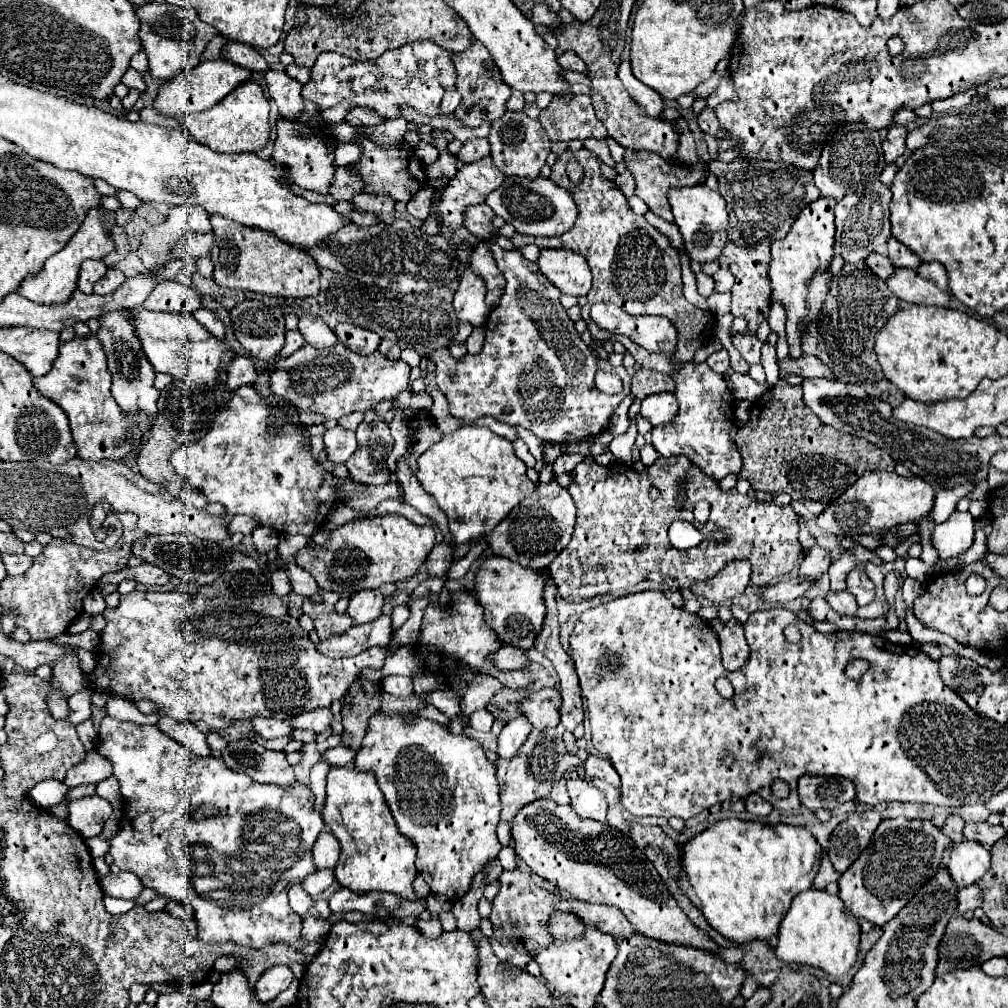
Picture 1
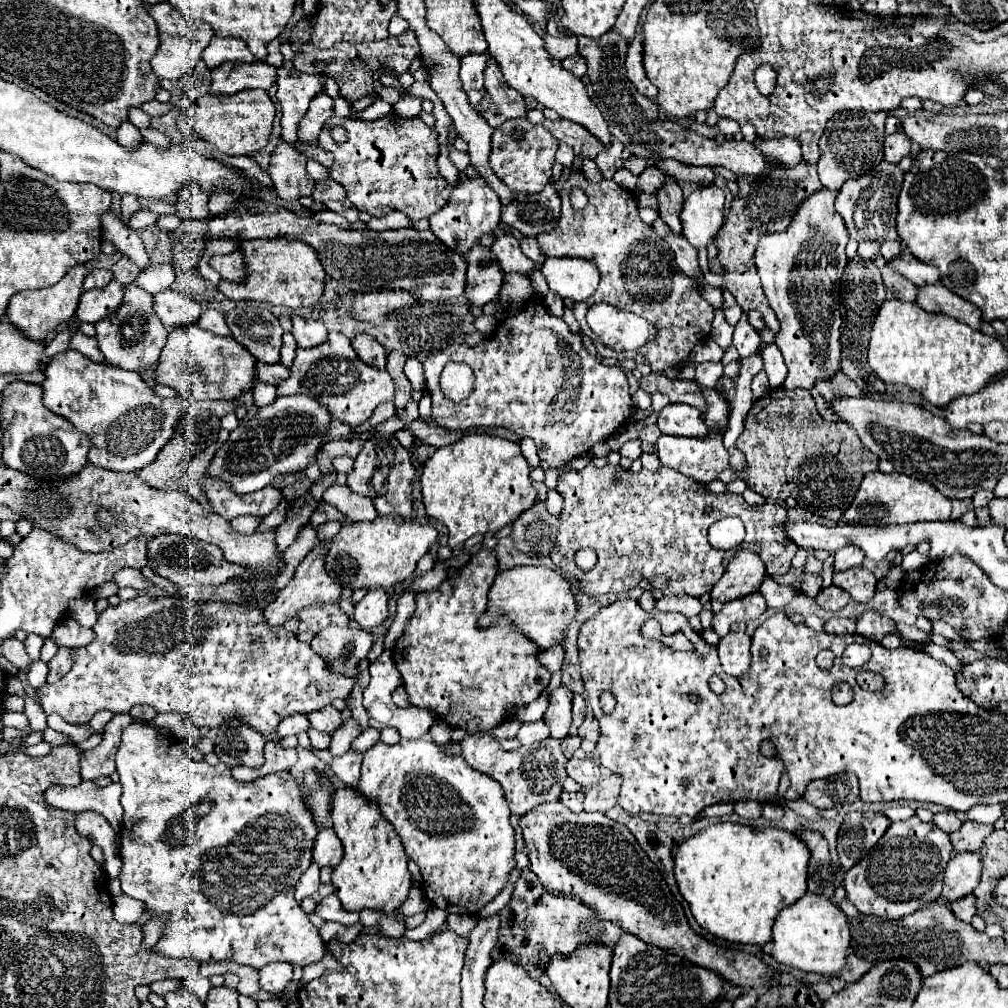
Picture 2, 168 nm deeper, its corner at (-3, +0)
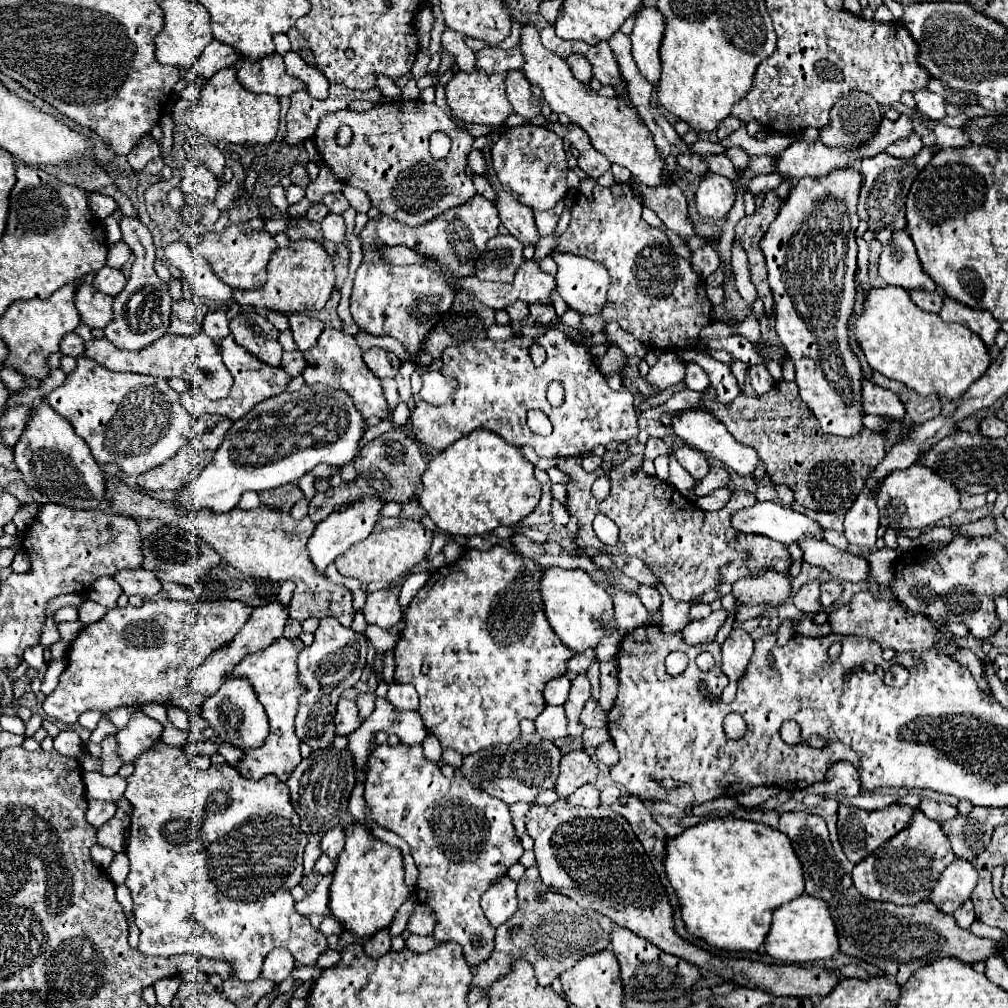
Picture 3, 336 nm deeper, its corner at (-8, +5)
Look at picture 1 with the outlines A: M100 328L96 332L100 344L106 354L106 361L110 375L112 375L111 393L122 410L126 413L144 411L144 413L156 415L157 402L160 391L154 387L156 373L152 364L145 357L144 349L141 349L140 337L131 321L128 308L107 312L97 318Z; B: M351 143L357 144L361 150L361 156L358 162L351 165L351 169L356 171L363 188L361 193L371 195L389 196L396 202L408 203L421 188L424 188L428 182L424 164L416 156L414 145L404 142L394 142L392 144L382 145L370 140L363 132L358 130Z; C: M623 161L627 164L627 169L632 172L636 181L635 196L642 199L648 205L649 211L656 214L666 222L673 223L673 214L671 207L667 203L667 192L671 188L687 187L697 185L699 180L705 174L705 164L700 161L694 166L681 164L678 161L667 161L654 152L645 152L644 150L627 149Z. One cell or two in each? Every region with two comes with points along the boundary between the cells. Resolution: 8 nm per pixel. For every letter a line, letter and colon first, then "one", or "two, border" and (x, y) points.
A: one
B: one
C: one

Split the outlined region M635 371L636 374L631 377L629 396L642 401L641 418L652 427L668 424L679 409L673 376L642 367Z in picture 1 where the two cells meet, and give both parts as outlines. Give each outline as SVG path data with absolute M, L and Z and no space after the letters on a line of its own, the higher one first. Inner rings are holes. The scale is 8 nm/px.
M638 368L636 374L631 377L630 397L633 400L644 400L652 394L660 392L675 392L676 383L673 376L664 375L661 372Z
M673 392L652 394L641 401L641 418L646 419L652 427L668 424L679 409L679 402Z

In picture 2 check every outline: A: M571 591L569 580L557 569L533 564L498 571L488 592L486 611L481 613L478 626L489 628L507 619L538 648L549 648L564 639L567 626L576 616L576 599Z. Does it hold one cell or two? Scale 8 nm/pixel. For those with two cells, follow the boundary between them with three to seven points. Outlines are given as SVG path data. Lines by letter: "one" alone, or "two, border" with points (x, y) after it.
A: one

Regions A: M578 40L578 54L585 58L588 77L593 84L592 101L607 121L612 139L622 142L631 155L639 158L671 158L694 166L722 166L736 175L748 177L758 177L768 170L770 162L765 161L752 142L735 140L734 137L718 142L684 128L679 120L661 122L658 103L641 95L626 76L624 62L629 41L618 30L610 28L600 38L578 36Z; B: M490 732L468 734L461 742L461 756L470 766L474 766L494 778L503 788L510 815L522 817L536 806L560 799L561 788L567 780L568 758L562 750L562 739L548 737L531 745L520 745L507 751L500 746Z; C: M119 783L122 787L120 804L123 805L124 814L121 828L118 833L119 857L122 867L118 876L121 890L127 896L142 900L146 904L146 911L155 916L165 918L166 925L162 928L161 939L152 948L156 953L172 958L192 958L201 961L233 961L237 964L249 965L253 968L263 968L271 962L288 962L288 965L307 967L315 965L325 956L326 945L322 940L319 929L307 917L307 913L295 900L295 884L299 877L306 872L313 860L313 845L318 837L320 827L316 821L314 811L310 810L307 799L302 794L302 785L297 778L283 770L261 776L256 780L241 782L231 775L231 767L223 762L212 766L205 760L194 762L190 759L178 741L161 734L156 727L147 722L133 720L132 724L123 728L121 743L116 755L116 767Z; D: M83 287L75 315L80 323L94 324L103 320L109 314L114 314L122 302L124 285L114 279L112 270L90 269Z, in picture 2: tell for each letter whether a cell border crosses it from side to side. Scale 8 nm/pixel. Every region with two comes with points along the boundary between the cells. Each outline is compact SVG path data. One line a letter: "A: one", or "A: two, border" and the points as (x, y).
A: one
B: one
C: one
D: two, border (114, 279), (111, 279), (102, 287), (84, 290)

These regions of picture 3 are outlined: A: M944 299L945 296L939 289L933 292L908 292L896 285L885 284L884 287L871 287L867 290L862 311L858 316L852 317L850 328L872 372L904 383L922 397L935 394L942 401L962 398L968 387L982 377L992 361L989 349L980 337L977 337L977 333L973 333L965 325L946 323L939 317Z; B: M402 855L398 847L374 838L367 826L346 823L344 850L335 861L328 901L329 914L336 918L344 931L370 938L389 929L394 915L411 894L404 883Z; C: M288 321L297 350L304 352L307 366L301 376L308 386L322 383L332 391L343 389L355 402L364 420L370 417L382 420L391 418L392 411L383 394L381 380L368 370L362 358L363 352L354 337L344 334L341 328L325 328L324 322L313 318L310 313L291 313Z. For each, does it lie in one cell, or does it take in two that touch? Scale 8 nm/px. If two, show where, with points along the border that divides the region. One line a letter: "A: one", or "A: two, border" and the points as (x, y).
A: two, border (909, 292), (909, 296), (921, 308), (927, 312), (938, 314)
B: one
C: two, border (325, 328), (321, 331), (314, 344), (304, 352)

